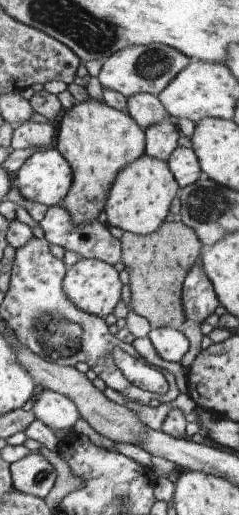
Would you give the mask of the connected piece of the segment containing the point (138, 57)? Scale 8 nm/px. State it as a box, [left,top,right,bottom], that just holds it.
[98,43,190,98]

